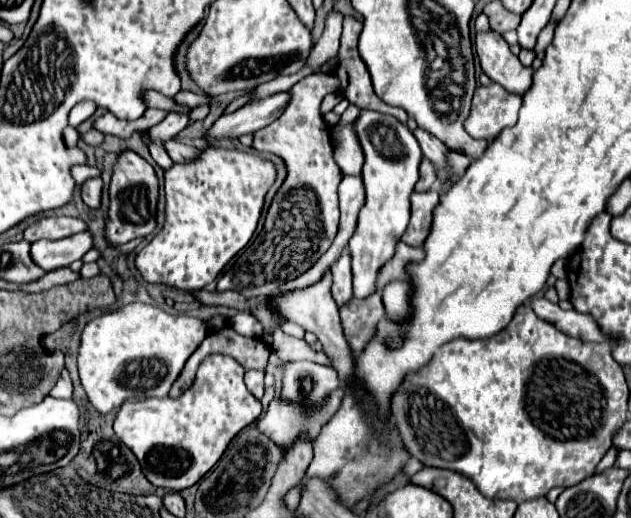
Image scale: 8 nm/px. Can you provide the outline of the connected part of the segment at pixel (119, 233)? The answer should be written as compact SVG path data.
M134 151L120 153L110 183L110 217L106 235L112 245L124 245L136 237L146 237L156 229L156 205L158 205L158 177L154 167Z

